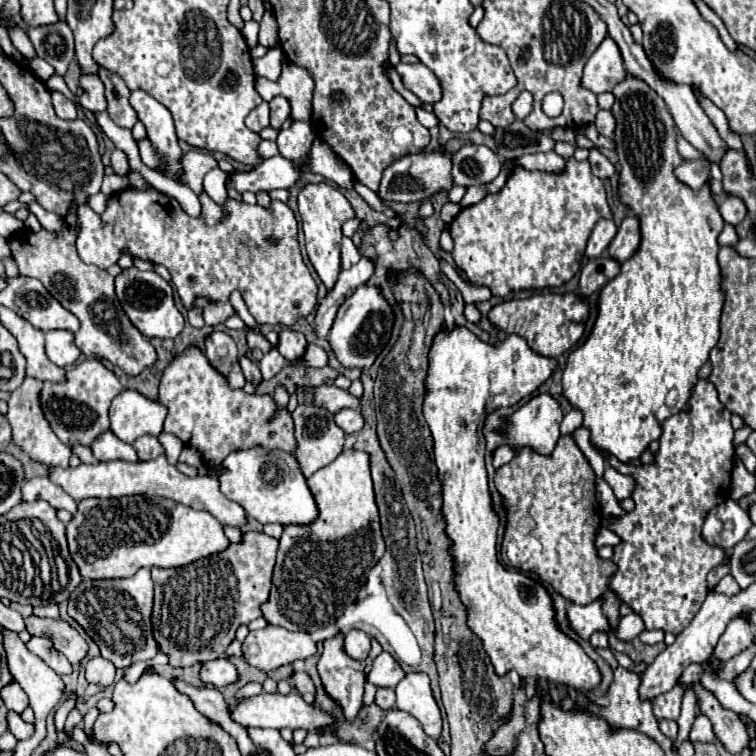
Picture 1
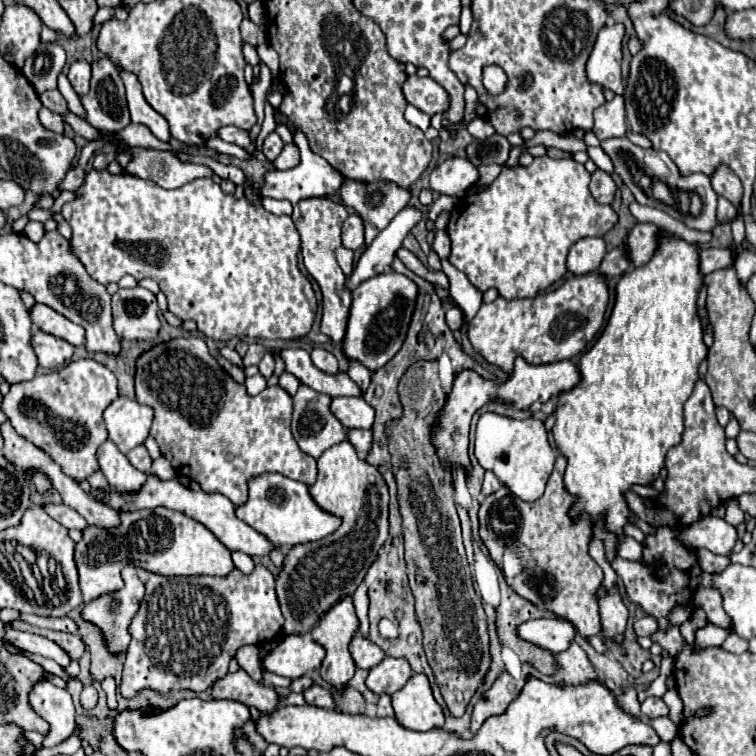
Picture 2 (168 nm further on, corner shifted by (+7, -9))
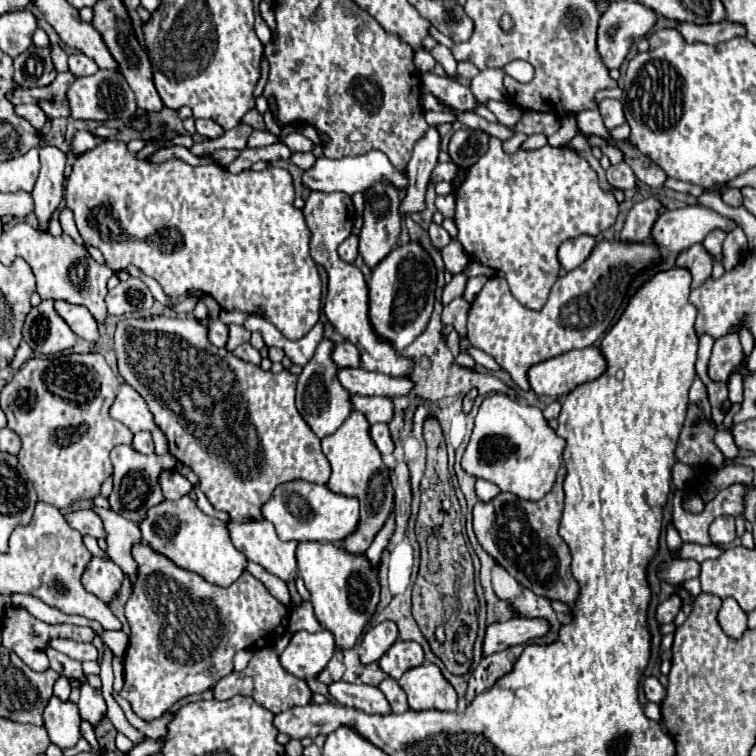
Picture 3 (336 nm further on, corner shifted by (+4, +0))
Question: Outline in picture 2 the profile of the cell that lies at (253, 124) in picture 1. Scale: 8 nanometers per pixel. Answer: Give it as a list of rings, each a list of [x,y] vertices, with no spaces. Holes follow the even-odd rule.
[[[226,126],[226,128],[220,128],[218,130],[218,136],[226,142],[232,142],[232,144],[238,144],[242,148],[250,146],[252,144],[252,138],[250,138],[250,132],[248,130],[242,130],[238,126]]]

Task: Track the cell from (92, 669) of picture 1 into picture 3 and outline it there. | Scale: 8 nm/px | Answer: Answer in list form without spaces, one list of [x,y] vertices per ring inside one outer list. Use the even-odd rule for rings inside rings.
[[[83,685],[81,687],[81,699],[77,703],[79,707],[79,715],[83,721],[89,721],[93,727],[105,717],[107,713],[107,705],[105,705],[105,699],[101,695],[99,689],[93,689],[91,685]]]

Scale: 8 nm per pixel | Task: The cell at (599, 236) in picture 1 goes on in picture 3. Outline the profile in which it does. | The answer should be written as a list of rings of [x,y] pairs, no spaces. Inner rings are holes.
[[[589,235],[567,239],[559,245],[557,259],[565,271],[573,271],[591,255],[593,247],[595,247],[595,237],[589,237]]]

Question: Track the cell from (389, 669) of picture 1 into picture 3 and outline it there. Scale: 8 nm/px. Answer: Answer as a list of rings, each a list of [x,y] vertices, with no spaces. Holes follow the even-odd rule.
[[[397,639],[393,647],[379,659],[379,667],[393,679],[401,679],[405,671],[419,667],[423,663],[425,663],[425,653],[421,645],[415,641],[401,641],[401,639]]]

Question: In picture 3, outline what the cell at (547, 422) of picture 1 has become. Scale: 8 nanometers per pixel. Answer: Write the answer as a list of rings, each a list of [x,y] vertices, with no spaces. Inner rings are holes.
[[[489,395],[477,411],[461,467],[475,479],[495,483],[503,493],[513,493],[527,501],[539,501],[555,483],[557,471],[563,463],[563,449],[565,441],[547,425],[539,407],[521,405],[507,395]]]

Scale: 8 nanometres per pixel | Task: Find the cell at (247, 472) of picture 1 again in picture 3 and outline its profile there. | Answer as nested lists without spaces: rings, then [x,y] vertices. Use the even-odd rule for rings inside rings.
[[[293,481],[285,483],[285,487],[277,487],[273,499],[261,507],[263,517],[271,521],[277,529],[277,535],[283,541],[343,541],[351,533],[357,531],[359,525],[359,501],[355,497],[345,497],[337,495],[327,485],[315,485],[315,483],[305,483],[305,481]]]

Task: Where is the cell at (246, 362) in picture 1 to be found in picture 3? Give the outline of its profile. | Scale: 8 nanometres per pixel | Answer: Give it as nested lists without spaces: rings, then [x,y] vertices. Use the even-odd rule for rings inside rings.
[[[203,317],[203,319],[197,319],[197,321],[207,327],[209,341],[215,347],[225,347],[225,343],[227,343],[227,325],[225,323],[221,323],[219,319],[213,319],[213,317]]]

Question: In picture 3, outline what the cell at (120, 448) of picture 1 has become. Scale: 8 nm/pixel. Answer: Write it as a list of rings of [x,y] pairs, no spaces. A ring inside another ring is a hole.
[[[121,445],[121,447],[115,447],[111,451],[111,461],[113,461],[113,491],[109,497],[111,509],[115,513],[119,513],[121,517],[139,525],[147,517],[147,511],[151,507],[165,501],[161,485],[159,485],[159,475],[165,469],[173,469],[177,459],[173,459],[173,455],[169,455],[169,453],[165,453],[165,455],[155,455],[155,453],[143,455],[143,453],[137,453],[129,445]]]

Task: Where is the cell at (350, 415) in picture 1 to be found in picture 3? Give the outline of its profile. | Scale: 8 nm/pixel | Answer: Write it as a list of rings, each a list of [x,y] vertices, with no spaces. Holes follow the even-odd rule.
[[[377,423],[371,427],[371,437],[377,445],[377,449],[381,451],[381,455],[391,455],[393,449],[395,449],[395,443],[393,443],[393,437],[391,437],[391,431],[385,423]]]

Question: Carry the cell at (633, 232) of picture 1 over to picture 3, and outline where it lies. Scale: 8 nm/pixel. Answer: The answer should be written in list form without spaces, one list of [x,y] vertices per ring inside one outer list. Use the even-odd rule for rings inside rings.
[[[693,205],[675,211],[665,211],[661,219],[657,219],[657,223],[653,225],[651,241],[663,251],[681,253],[691,245],[701,243],[707,233],[715,229],[731,231],[735,227],[737,223],[733,219],[723,217],[713,209]]]

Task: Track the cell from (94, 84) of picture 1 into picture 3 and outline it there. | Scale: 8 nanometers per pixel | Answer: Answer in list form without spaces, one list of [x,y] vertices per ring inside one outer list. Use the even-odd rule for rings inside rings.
[[[73,53],[69,55],[69,71],[75,75],[75,77],[83,77],[83,75],[93,75],[99,71],[97,63],[93,63],[93,59],[89,59],[87,55],[83,53]]]

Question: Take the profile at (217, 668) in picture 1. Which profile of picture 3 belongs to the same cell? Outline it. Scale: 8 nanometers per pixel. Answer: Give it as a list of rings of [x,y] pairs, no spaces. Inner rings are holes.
[[[263,647],[253,653],[253,659],[249,661],[249,665],[243,671],[233,671],[225,679],[221,679],[215,685],[213,695],[219,701],[231,699],[235,695],[247,695],[247,697],[253,697],[259,705],[263,705],[271,713],[281,713],[295,705],[309,705],[313,691],[307,687],[305,679],[297,679],[297,677],[285,673],[285,669],[279,663],[279,653],[275,647]]]

